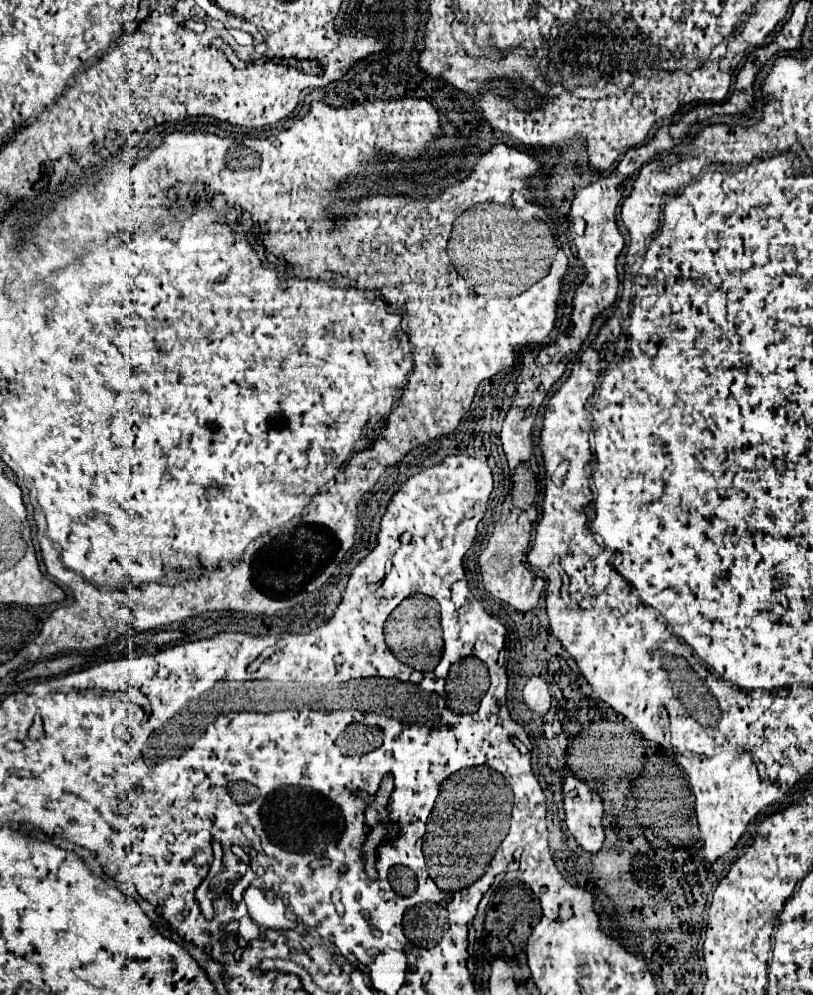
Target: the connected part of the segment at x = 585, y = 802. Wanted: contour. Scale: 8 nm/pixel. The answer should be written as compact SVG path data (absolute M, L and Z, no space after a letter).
M576 777L564 779L562 797L568 831L574 835L582 849L590 853L600 851L604 841L602 799L592 793L592 789L584 781Z

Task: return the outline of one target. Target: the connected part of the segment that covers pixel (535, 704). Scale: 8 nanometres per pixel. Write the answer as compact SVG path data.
M530 677L528 683L524 685L524 703L536 713L536 715L546 715L552 703L548 683L542 677Z

